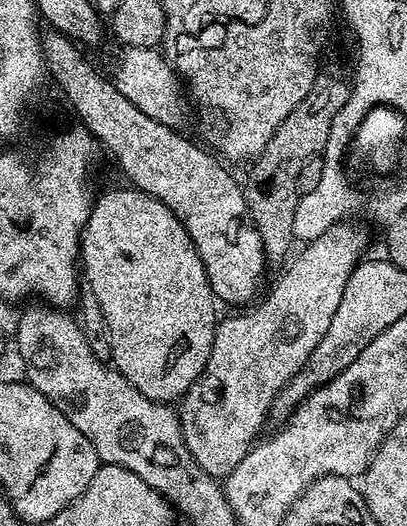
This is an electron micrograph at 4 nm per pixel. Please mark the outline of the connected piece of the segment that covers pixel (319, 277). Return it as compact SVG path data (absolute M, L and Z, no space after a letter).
M346 224L333 225L331 229L324 231L324 235L320 235L320 239L305 242L301 246L302 250L293 254L294 262L283 271L282 278L270 290L265 290L266 298L264 293L257 304L239 312L242 313L239 317L223 316L219 320L214 330L214 342L208 355L208 363L180 401L184 443L194 464L205 476L225 479L236 467L236 463L240 463L240 459L248 455L248 451L259 440L258 431L262 423L271 416L274 398L305 367L307 359L331 326L332 315L340 303L345 283L363 260L362 252L366 249L365 231L358 225Z

